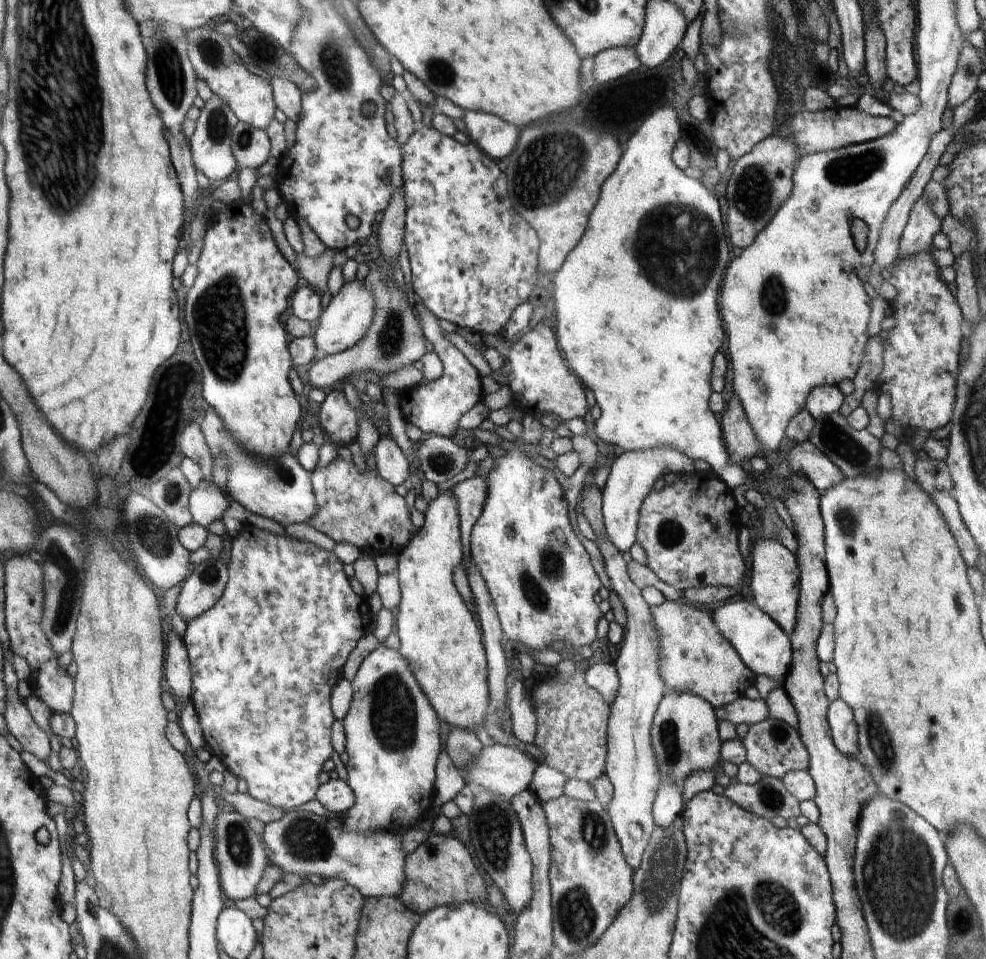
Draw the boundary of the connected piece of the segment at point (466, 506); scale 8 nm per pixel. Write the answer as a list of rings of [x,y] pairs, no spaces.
[[[475,476],[469,480],[458,482],[449,492],[457,505],[462,530],[462,546],[464,546],[464,556],[466,556],[464,571],[468,573],[468,563],[472,560],[471,531],[483,512],[487,496],[487,478]]]

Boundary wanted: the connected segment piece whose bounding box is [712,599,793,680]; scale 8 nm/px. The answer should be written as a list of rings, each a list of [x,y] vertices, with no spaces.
[[[744,600],[726,602],[712,611],[713,624],[717,630],[737,650],[741,660],[749,666],[756,676],[771,676],[782,680],[788,672],[790,660],[793,660],[793,646],[790,646],[790,638],[787,633],[768,613],[758,606],[752,606]]]

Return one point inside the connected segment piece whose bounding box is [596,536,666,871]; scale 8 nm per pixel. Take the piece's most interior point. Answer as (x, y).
(632, 768)

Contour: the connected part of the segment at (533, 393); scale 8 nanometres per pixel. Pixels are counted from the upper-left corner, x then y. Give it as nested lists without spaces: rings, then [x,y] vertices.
[[[555,323],[538,324],[534,330],[524,332],[524,336],[510,348],[508,359],[512,369],[512,401],[522,416],[532,416],[540,421],[544,416],[553,415],[563,423],[590,416],[595,402],[590,388],[582,383],[568,366],[558,342]]]

